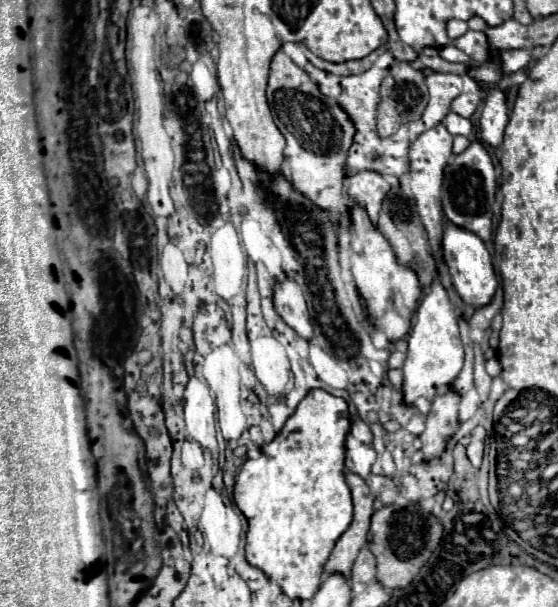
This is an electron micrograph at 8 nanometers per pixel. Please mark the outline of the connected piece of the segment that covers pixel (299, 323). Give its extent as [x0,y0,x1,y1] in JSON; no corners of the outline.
[274,280,312,340]

